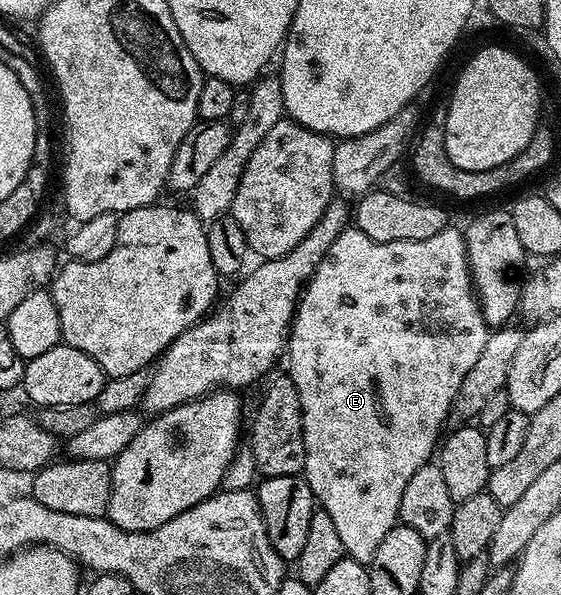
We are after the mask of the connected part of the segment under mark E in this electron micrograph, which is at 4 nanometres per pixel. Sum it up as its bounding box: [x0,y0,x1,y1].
[289,226,489,562]

